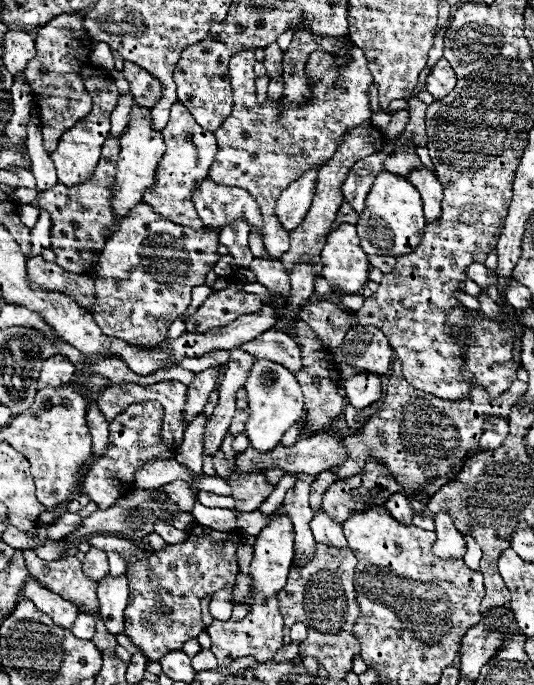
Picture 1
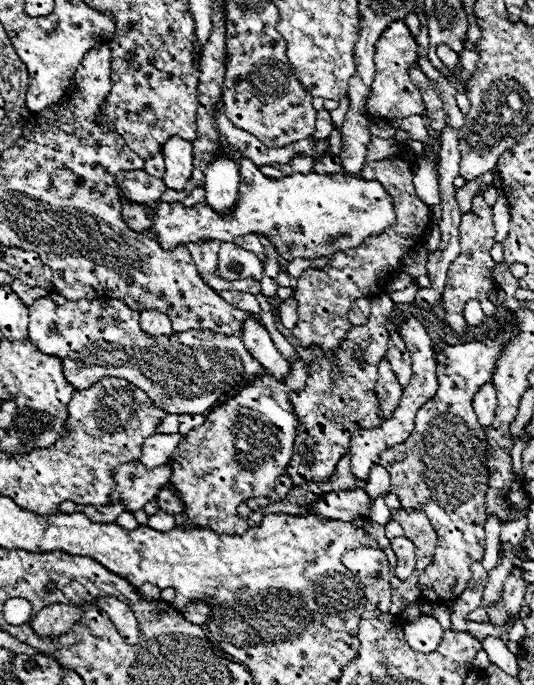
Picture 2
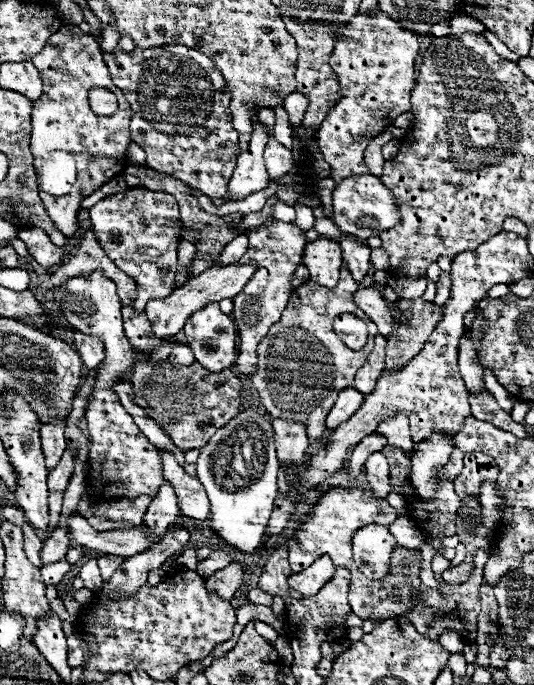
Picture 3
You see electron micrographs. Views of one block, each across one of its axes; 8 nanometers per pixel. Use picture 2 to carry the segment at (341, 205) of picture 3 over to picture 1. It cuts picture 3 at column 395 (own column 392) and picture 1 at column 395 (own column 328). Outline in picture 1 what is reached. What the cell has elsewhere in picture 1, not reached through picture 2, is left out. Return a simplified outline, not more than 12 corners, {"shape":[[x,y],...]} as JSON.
{"shape":[[380,172],[356,224],[362,250],[410,254],[426,218],[418,190]]}

